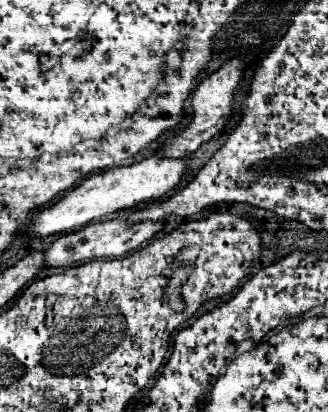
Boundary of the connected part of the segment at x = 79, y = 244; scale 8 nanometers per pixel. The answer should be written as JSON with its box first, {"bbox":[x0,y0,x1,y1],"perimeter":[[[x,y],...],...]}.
{"bbox":[44,218,164,268],"perimeter":[[[114,218],[114,220],[88,224],[86,228],[64,234],[56,242],[52,242],[48,246],[48,250],[44,252],[44,256],[46,256],[44,268],[64,268],[64,266],[82,264],[82,262],[96,260],[96,258],[120,258],[120,256],[140,248],[144,242],[148,242],[156,234],[160,234],[162,228],[164,228],[164,220],[158,220],[158,222],[146,220],[146,222],[140,222],[140,224],[134,224],[134,226],[126,226],[122,222],[122,218]]]}

